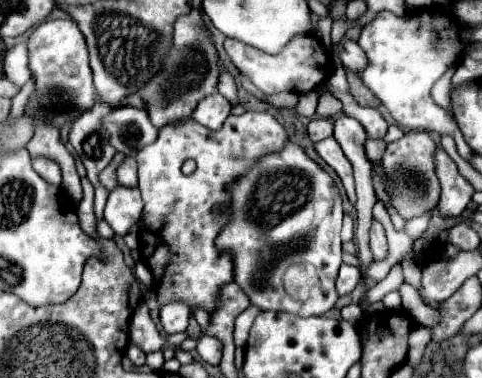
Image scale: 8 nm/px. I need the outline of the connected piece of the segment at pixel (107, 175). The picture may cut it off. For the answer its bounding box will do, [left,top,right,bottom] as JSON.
[99,153,127,191]

